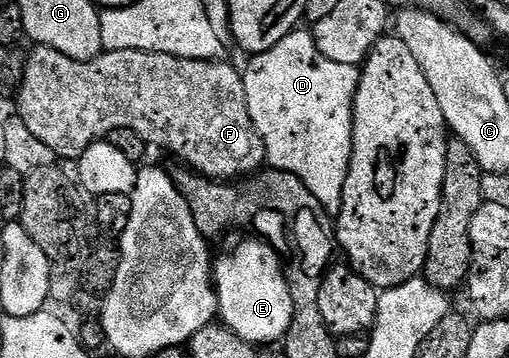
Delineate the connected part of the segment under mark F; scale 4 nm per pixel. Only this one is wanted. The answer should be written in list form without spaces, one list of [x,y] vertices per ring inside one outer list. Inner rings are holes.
[[[35,45],[33,49],[34,51],[29,51],[24,68],[24,80],[16,95],[16,103],[18,102],[16,116],[20,120],[24,120],[28,132],[32,132],[32,136],[36,136],[36,140],[40,140],[40,144],[48,144],[48,148],[52,148],[55,159],[71,158],[71,160],[77,160],[93,142],[106,140],[114,129],[128,128],[132,129],[133,132],[138,132],[151,147],[159,146],[160,149],[175,154],[178,157],[177,161],[183,166],[189,166],[194,173],[203,174],[205,178],[214,178],[218,182],[241,180],[263,169],[266,162],[266,149],[260,136],[254,130],[252,116],[248,112],[248,96],[244,96],[243,71],[239,67],[237,70],[236,67],[229,66],[226,62],[218,62],[219,60],[192,60],[191,58],[168,56],[160,52],[144,52],[143,50],[108,50],[98,58],[81,62],[80,60],[72,60],[72,56],[64,56],[64,52],[56,52],[56,48]]]

